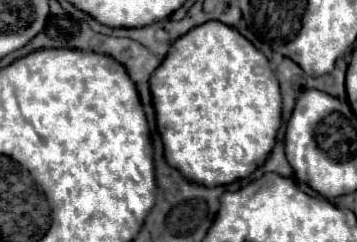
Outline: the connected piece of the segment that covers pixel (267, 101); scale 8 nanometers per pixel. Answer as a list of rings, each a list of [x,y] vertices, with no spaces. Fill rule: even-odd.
[[[210,20],[180,36],[168,50],[166,60],[150,78],[150,92],[156,110],[158,130],[164,142],[164,158],[184,178],[204,186],[224,186],[250,176],[266,162],[280,128],[282,98],[276,74],[266,56],[238,30]]]

